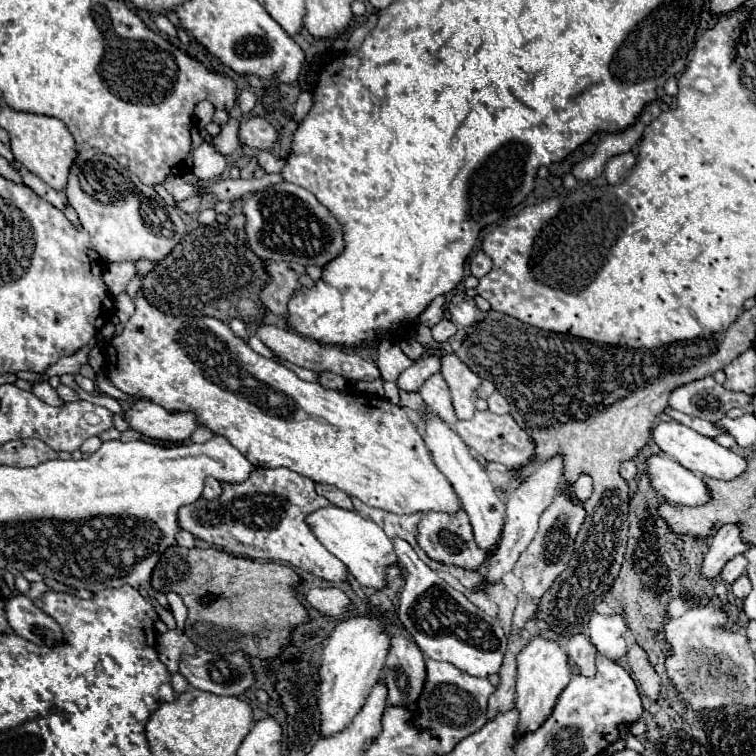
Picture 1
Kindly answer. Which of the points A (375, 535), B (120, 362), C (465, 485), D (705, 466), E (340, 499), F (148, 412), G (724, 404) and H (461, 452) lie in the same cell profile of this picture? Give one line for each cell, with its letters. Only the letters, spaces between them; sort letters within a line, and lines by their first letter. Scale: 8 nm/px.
A
B
C H
D
E
F
G

